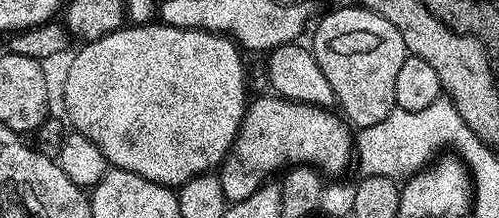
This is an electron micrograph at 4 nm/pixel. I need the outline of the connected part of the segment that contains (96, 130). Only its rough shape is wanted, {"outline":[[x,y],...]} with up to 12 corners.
{"outline":[[132,24],[88,41],[65,117],[168,187],[222,166],[240,46]]}

